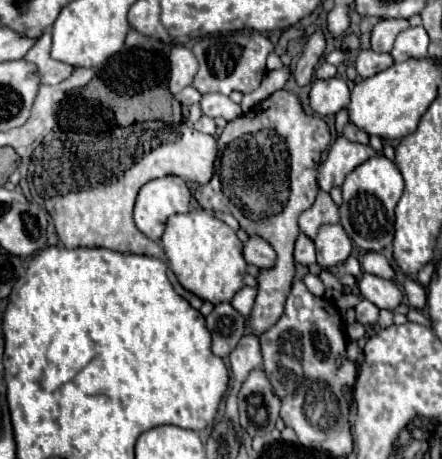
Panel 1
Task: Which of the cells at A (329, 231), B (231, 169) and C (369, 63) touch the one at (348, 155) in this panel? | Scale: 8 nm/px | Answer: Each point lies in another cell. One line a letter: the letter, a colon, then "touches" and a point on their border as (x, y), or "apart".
A: apart
B: touches (321, 161)
C: apart

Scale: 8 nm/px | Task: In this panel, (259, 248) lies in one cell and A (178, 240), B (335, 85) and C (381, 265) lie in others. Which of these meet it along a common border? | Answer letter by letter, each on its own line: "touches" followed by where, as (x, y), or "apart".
A: touches (243, 254)
B: apart
C: apart

